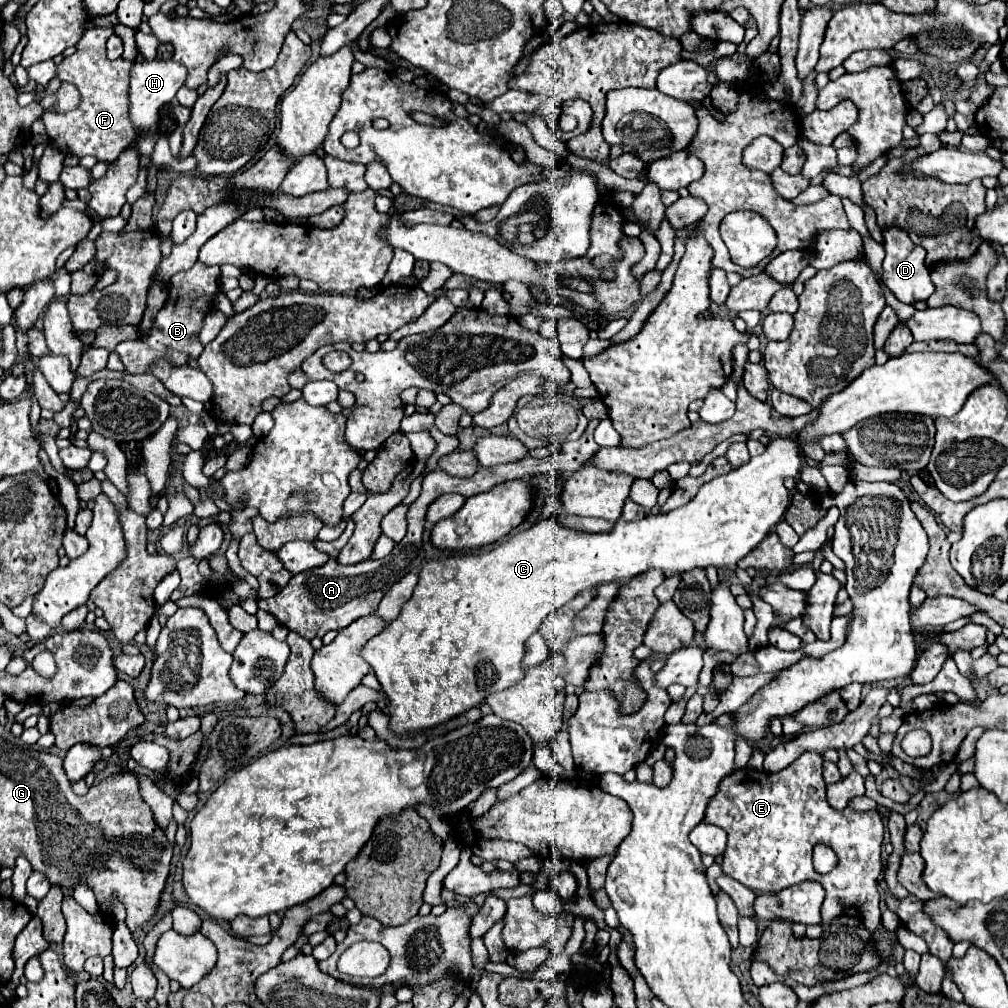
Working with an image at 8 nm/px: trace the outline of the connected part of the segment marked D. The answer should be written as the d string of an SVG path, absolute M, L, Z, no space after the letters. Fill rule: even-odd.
M882 227L882 237L884 237L884 249L886 249L884 281L890 287L890 291L902 303L926 301L934 291L934 283L930 281L930 269L926 267L926 249L914 245L906 235L906 231L898 227Z

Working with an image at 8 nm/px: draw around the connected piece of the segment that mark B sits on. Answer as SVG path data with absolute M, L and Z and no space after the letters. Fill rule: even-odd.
M200 261L192 265L188 271L180 271L172 277L174 281L168 287L168 299L164 307L156 315L156 325L150 329L150 341L124 341L116 347L122 363L128 373L150 373L150 367L158 359L170 359L176 367L186 367L190 359L198 359L202 353L200 329L204 325L204 317L212 309L212 301L220 291L220 267L208 267Z

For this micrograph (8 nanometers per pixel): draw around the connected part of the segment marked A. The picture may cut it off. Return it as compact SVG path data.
M478 469L478 473L470 479L460 479L454 475L446 475L446 471L432 471L426 475L422 483L422 493L420 497L410 505L408 511L408 533L406 537L394 547L394 551L380 561L368 561L368 563L358 563L358 565L346 565L342 567L338 561L328 559L322 567L298 573L290 579L290 583L274 597L270 599L258 599L258 607L276 615L276 619L288 627L294 629L298 635L306 639L314 637L324 637L330 629L344 629L352 621L364 615L372 615L378 609L380 599L390 591L398 579L406 573L418 573L424 563L424 549L422 549L422 531L424 531L424 515L426 507L440 495L444 493L460 493L464 497L472 497L478 493L484 493L492 487L490 473L486 469Z

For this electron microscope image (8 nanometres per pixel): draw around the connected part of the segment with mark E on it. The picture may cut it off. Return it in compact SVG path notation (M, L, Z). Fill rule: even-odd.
M806 751L806 755L800 755L790 767L778 771L778 773L768 773L768 771L756 771L756 769L738 769L730 773L722 783L718 785L718 793L714 799L710 799L706 807L704 821L710 825L720 825L728 833L728 845L724 851L722 859L722 869L726 875L738 879L752 891L760 893L776 893L784 887L802 883L806 879L820 881L826 889L826 899L824 899L824 909L822 913L822 927L830 927L830 923L842 915L848 917L858 917L862 925L868 929L880 931L882 921L880 921L880 891L878 891L878 877L884 871L882 861L880 861L880 847L882 847L882 835L884 835L884 825L878 815L878 811L866 811L858 813L850 807L838 811L832 809L826 801L826 783L822 779L822 755L814 755L814 751ZM818 843L826 843L838 857L838 865L822 875L812 869L812 849Z

